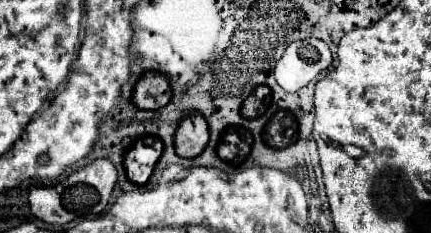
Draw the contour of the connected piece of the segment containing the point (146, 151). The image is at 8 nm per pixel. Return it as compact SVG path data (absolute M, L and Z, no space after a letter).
M137 141L127 153L125 153L125 171L129 181L135 185L145 185L163 153L163 143L155 141L153 145L145 145L143 141Z

